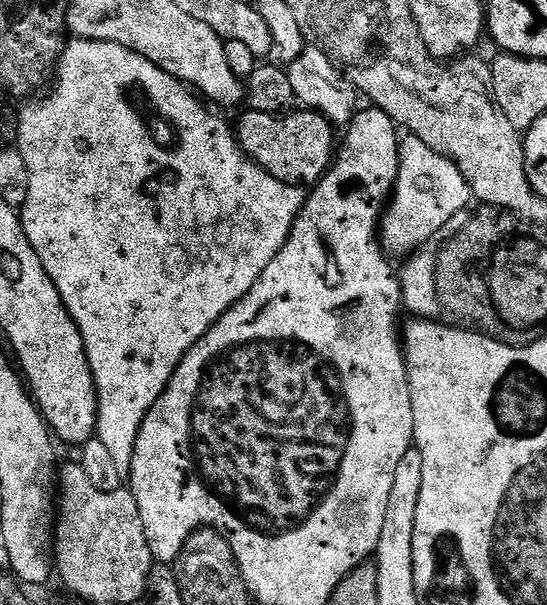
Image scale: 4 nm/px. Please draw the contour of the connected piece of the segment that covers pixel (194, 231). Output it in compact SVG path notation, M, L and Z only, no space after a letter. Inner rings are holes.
M74 39L62 51L56 70L56 84L53 86L54 94L43 101L31 100L31 105L23 104L18 114L18 144L19 153L24 155L24 163L28 163L28 199L23 203L20 216L24 235L28 235L28 243L32 243L32 251L40 255L40 263L44 263L44 271L56 283L56 291L60 291L60 299L64 307L72 315L76 327L80 327L80 335L84 339L84 347L88 355L90 370L96 383L98 392L98 427L96 438L104 443L110 452L117 470L126 479L129 478L132 467L132 455L136 447L136 437L140 435L140 427L152 411L156 399L168 387L172 375L178 364L184 359L186 352L191 349L217 323L237 301L244 299L248 291L264 275L264 267L280 255L288 235L306 202L307 194L297 185L285 185L280 179L272 179L246 156L245 151L238 145L235 130L217 112L202 113L203 102L181 81L168 75L156 63L148 63L144 55L134 49L124 47L120 43L111 41L84 41ZM138 84L142 93L159 109L161 116L176 121L176 144L173 147L158 145L154 138L151 126L142 122L140 114L134 110L132 102L126 98L126 92Z

